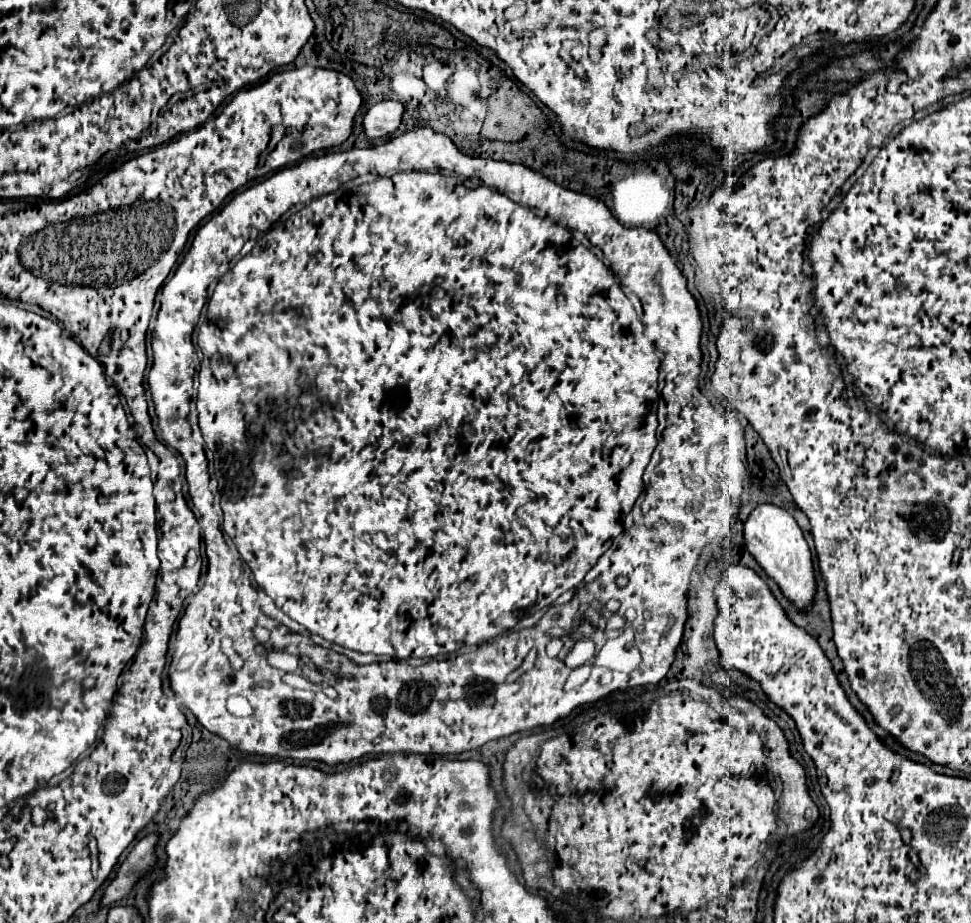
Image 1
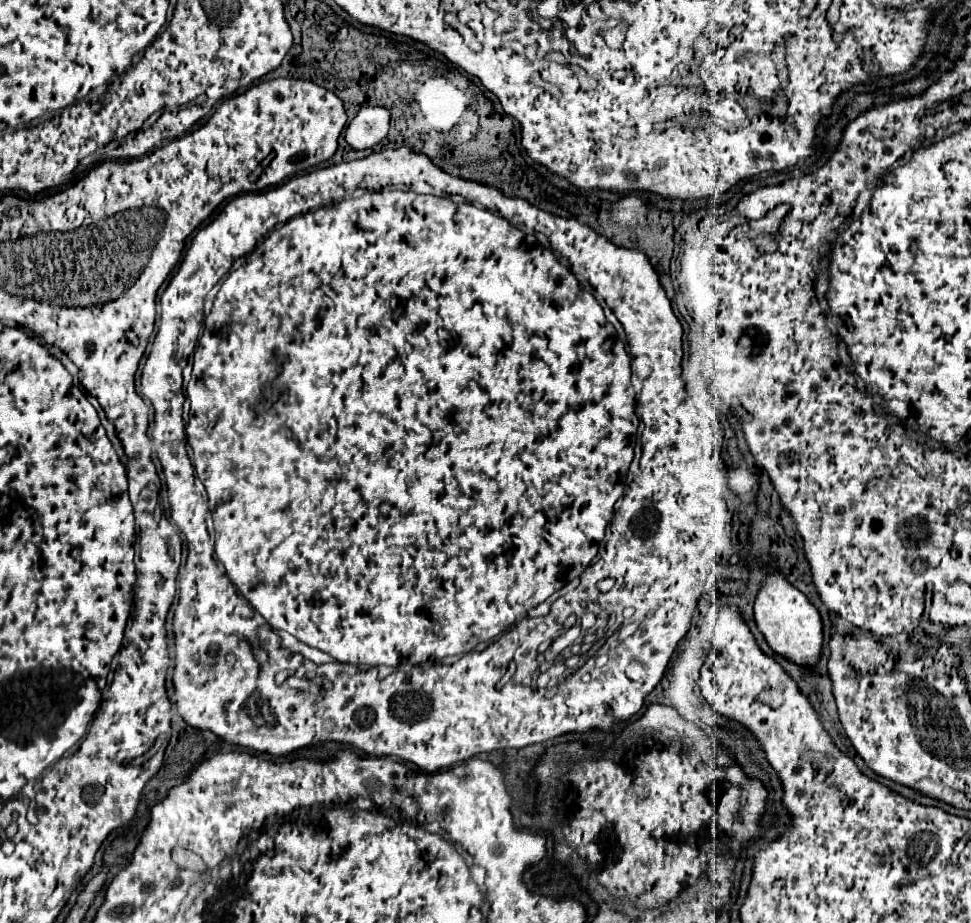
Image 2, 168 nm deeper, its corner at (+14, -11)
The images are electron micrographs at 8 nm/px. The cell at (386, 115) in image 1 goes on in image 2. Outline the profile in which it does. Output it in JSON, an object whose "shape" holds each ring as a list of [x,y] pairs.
{"shape":[[[363,106],[345,130],[345,140],[355,150],[365,150],[375,146],[387,136],[391,122],[391,112],[379,106]]]}

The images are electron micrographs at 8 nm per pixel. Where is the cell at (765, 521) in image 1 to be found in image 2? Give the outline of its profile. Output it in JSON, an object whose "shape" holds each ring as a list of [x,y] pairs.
{"shape":[[[777,570],[767,572],[767,580],[755,602],[755,624],[765,636],[769,648],[801,668],[815,668],[823,648],[823,624],[817,608],[793,588]]]}

